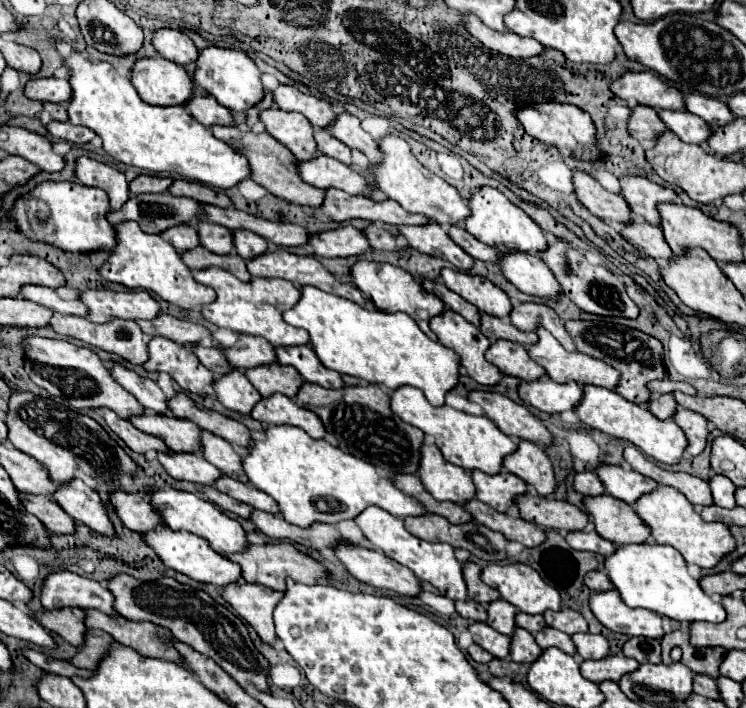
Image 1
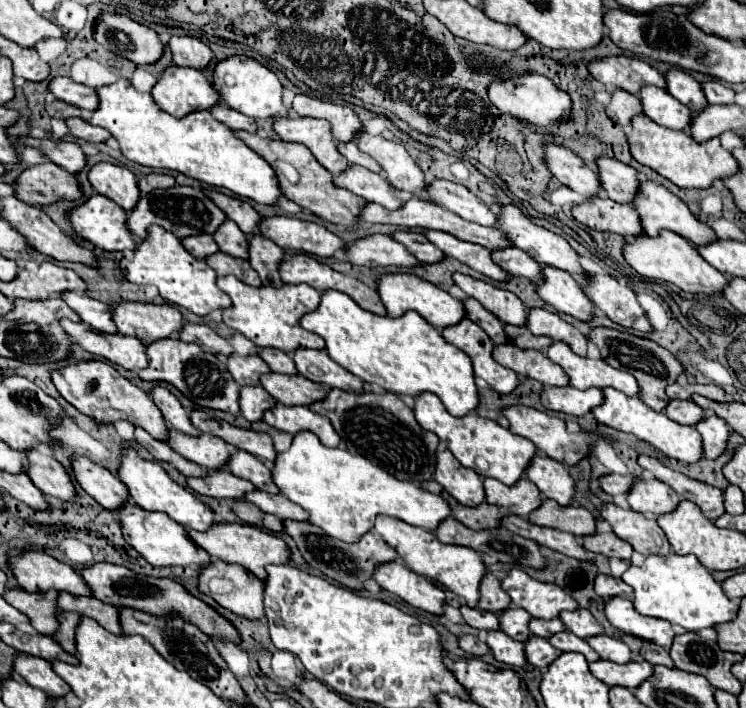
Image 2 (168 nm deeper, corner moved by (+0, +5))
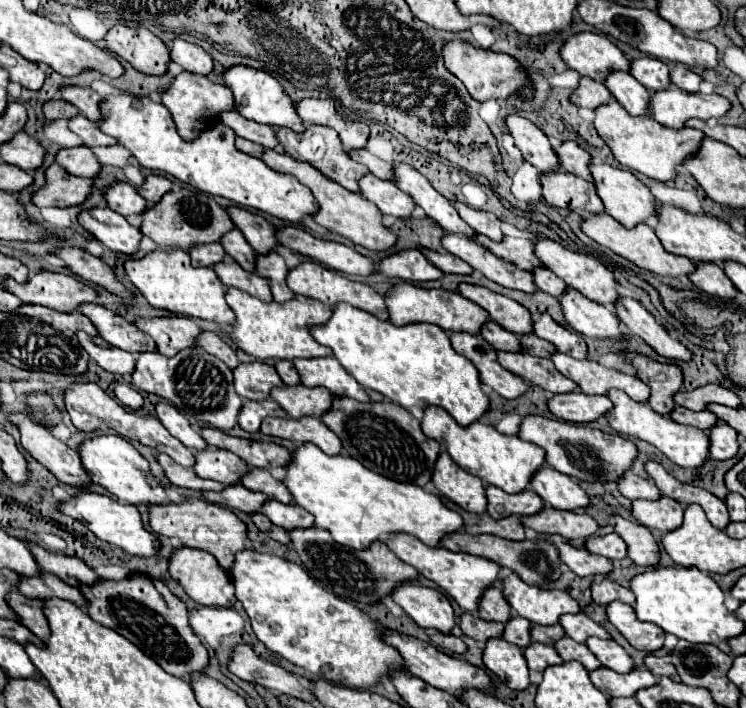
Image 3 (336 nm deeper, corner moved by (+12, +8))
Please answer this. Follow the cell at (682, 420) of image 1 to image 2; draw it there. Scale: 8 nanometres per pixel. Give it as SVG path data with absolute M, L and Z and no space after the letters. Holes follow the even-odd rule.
M706 413L706 417L700 419L694 427L702 435L704 457L716 459L726 447L726 439L728 439L728 433L730 433L728 425L722 419L718 419L714 413Z

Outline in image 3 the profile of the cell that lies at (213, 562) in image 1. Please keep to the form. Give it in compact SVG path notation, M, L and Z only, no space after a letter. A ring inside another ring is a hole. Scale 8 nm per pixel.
M82 490L82 492L74 494L68 502L60 502L58 504L58 512L66 514L66 516L72 516L74 520L82 522L100 540L122 548L128 554L134 554L134 556L154 556L154 554L158 554L158 548L154 546L156 544L154 534L144 530L140 512L132 504L118 502L112 496L102 496L102 494L94 494L94 492Z

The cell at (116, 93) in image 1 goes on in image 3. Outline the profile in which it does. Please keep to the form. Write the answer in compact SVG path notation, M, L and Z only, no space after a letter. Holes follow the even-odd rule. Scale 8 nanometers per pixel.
M132 94L106 96L102 112L104 120L100 122L100 130L108 136L114 136L118 144L128 148L132 156L148 170L166 172L200 192L228 198L238 206L256 208L292 224L302 224L306 216L314 216L318 212L318 202L308 186L300 184L298 178L280 174L268 168L262 160L236 150L236 136L226 124L216 122L194 142L184 142L176 132L168 108L164 108L164 104L152 102L150 98L136 98Z

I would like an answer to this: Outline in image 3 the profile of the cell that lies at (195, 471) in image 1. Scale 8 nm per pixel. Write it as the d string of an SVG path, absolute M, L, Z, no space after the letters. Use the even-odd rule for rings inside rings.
M242 484L226 486L222 492L202 492L202 496L208 502L214 502L214 504L230 508L230 510L240 510L246 514L262 512L262 506L268 502L268 496L264 496L260 492L252 492L252 490L244 488Z

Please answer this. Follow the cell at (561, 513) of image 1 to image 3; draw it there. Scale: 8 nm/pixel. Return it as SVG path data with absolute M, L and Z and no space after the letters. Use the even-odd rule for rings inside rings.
M546 506L544 512L538 512L536 516L524 516L522 524L524 528L532 528L542 536L558 534L566 540L586 540L598 530L596 520L588 514L560 512L550 506Z

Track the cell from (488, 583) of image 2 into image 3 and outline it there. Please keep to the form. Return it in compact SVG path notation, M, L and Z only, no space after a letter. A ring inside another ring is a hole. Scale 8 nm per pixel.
M488 588L488 592L484 592L484 596L482 596L482 600L480 600L478 616L480 616L482 620L502 622L502 624L506 624L506 622L512 618L512 608L510 608L510 604L504 600L500 588Z

